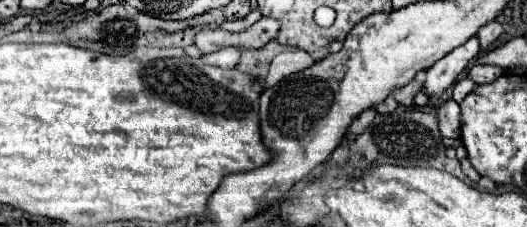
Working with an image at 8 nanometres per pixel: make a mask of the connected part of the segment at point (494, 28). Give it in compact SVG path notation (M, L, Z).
M497 19L495 21L489 21L489 25L483 25L479 29L479 33L477 33L479 43L481 43L481 51L487 51L501 33L503 33L503 25Z

